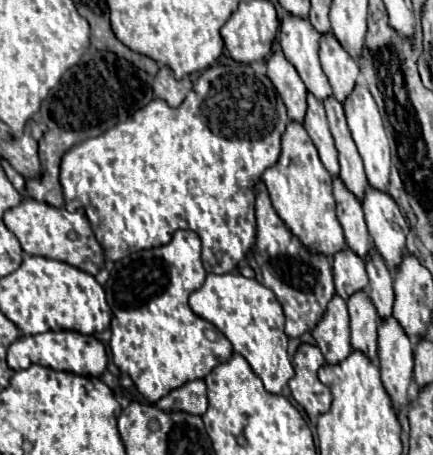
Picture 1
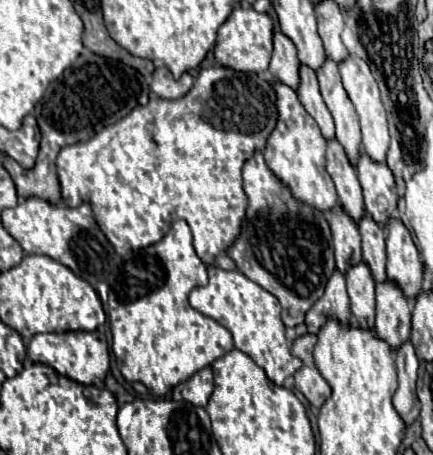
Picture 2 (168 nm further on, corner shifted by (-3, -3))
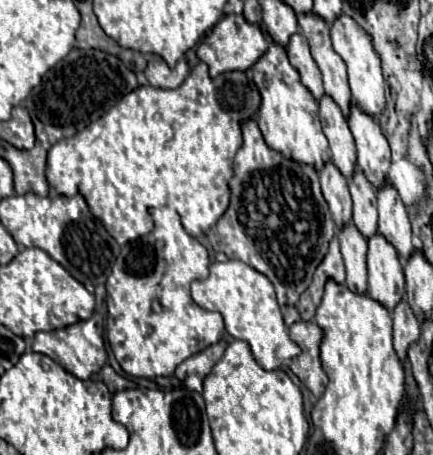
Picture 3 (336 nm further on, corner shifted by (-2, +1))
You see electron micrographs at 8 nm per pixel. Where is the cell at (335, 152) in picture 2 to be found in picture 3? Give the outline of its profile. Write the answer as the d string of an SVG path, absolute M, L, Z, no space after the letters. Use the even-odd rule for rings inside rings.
M326 94L320 98L318 104L320 104L320 122L330 142L332 162L340 168L340 172L346 178L350 178L356 170L356 146L346 116L342 114L340 106L336 106L336 102Z

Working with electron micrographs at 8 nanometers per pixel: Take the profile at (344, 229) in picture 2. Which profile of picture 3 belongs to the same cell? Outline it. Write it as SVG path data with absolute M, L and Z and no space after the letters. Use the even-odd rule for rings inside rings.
M332 160L326 162L320 170L320 184L336 226L340 228L342 224L352 222L352 198L348 192L348 180L344 174L340 174L340 170L336 170Z

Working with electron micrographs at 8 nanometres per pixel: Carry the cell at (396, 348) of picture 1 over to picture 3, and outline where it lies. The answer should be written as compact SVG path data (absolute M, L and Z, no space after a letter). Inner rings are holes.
M380 232L368 238L368 294L390 310L404 298L404 268L396 248Z

